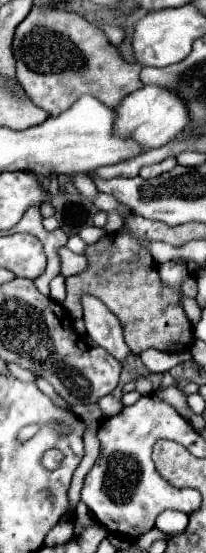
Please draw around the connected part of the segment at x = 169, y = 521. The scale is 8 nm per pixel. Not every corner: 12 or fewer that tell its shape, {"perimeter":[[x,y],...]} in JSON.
{"perimeter":[[165,510],[157,518],[157,528],[165,534],[183,532],[187,514]]}

